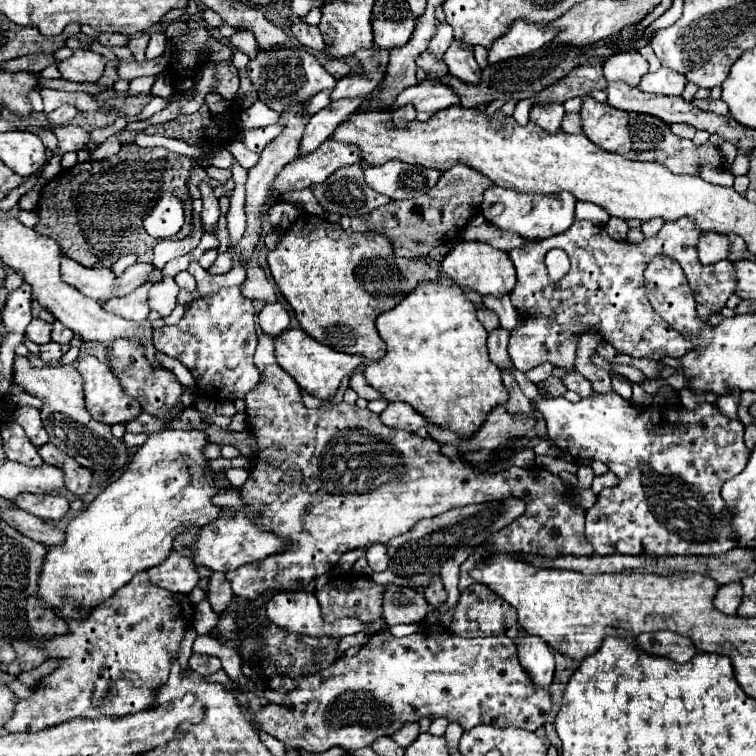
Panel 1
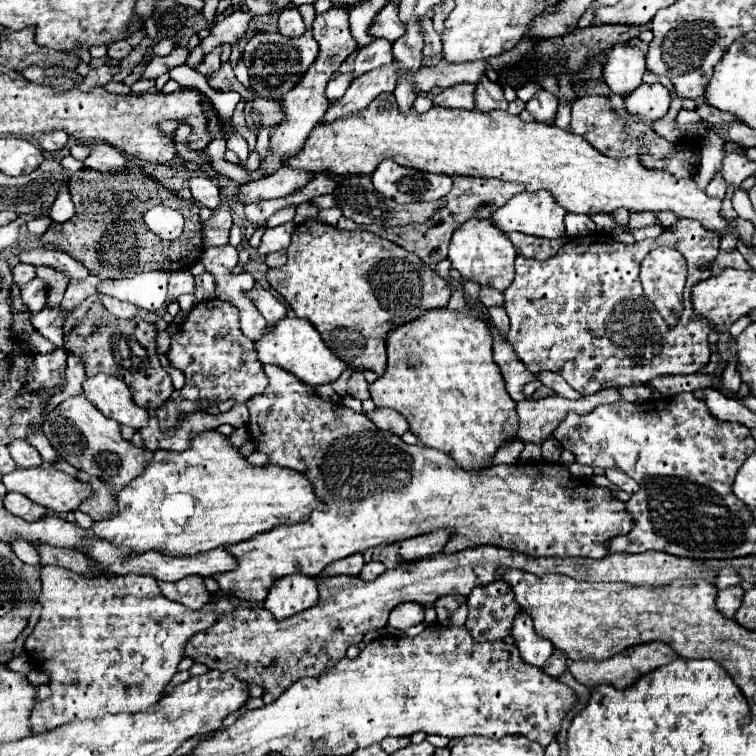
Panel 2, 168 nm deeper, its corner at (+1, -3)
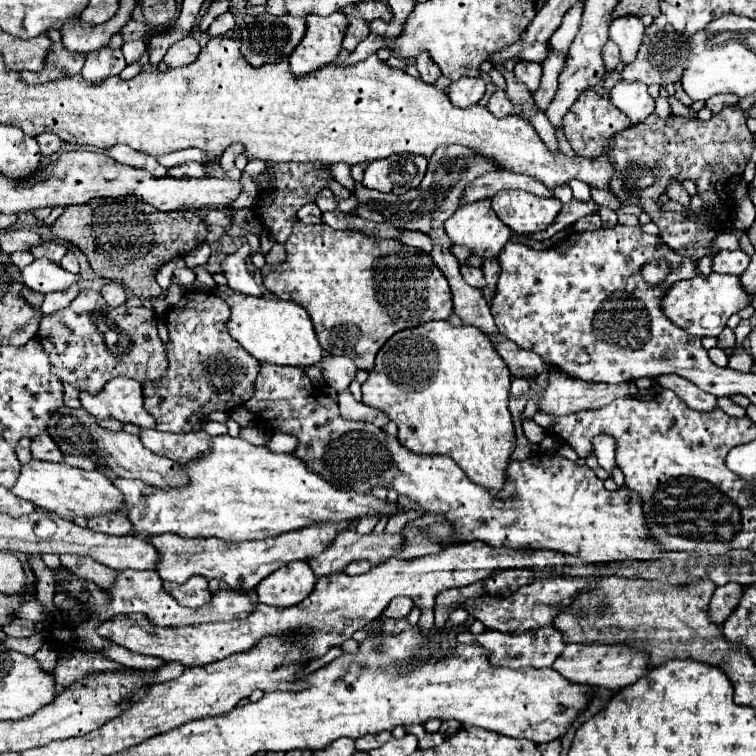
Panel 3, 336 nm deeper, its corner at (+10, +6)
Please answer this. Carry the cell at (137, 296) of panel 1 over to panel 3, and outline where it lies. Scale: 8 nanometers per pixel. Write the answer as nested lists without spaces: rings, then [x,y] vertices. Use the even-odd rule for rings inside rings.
[[[108,283],[108,285],[104,285],[100,293],[102,293],[104,301],[106,301],[110,307],[118,307],[118,305],[122,305],[122,303],[126,301],[126,291],[124,291],[124,287],[118,285],[118,283]]]

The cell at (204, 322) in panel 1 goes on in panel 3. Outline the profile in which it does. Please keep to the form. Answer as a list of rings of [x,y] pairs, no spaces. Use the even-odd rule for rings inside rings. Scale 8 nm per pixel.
[[[186,291],[178,305],[174,305],[166,315],[166,327],[170,341],[166,345],[168,355],[168,373],[160,381],[144,383],[144,409],[156,419],[156,429],[164,433],[190,433],[192,425],[212,411],[232,411],[234,407],[248,401],[254,393],[254,381],[260,369],[260,363],[246,353],[236,339],[228,333],[230,307],[226,301],[216,297],[212,291]]]

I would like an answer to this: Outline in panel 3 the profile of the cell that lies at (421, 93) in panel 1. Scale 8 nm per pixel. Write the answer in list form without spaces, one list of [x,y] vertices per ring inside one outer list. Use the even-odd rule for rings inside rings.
[[[460,77],[450,83],[446,93],[456,107],[470,107],[482,99],[486,93],[486,83],[480,77]]]

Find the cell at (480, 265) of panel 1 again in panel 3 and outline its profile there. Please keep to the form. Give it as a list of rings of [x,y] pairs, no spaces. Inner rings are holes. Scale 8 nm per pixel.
[[[478,201],[456,209],[444,223],[444,229],[454,245],[468,247],[480,259],[496,259],[512,235],[492,211],[490,201]]]

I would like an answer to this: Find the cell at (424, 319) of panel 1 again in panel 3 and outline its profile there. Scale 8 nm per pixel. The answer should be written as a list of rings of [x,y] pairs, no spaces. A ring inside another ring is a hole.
[[[428,321],[394,333],[376,355],[376,365],[362,383],[362,403],[382,409],[398,425],[398,441],[416,453],[444,453],[478,485],[500,491],[504,469],[516,447],[508,411],[510,373],[488,335],[474,325],[454,327],[450,321]]]

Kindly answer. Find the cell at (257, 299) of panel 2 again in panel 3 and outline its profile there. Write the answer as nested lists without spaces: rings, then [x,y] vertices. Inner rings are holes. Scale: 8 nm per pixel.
[[[244,245],[226,257],[226,261],[222,263],[222,273],[228,279],[228,287],[252,297],[262,297],[260,287],[256,285],[256,281],[252,279],[250,271],[246,269],[246,259],[250,257],[250,249],[246,249]]]

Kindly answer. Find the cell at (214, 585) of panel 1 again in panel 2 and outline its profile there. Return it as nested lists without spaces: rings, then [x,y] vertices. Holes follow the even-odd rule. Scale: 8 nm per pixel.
[[[41,566],[41,582],[43,590],[39,594],[39,602],[43,606],[43,614],[31,636],[25,640],[25,650],[35,668],[49,676],[53,694],[51,698],[37,702],[31,714],[33,734],[57,728],[75,718],[85,720],[105,714],[147,710],[163,696],[163,688],[177,672],[185,642],[193,634],[213,626],[221,616],[227,616],[235,610],[231,600],[225,596],[215,598],[215,606],[189,610],[167,600],[161,594],[155,578],[139,574],[125,574],[117,578],[83,578],[61,566]]]

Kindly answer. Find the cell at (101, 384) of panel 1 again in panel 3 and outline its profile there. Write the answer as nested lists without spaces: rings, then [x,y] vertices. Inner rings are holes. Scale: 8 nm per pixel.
[[[116,377],[108,381],[96,395],[82,391],[80,403],[90,415],[98,419],[114,417],[122,423],[134,423],[140,427],[156,425],[148,411],[142,407],[142,385],[128,377]]]

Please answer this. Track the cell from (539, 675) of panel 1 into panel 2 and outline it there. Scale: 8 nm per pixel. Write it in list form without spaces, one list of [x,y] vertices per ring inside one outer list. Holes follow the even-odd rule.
[[[521,610],[519,616],[513,620],[513,630],[511,636],[515,640],[515,646],[521,652],[521,658],[527,664],[533,664],[537,668],[543,668],[547,664],[547,658],[553,652],[553,644],[545,638],[541,638],[535,628],[533,622],[529,620],[529,616]]]

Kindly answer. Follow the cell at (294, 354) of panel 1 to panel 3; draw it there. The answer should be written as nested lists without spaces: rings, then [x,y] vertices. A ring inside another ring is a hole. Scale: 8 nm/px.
[[[218,287],[216,295],[230,305],[230,335],[260,363],[276,363],[276,365],[294,365],[294,367],[310,367],[322,361],[324,349],[320,347],[310,315],[304,307],[294,301],[274,301],[266,297],[248,297],[244,293],[232,293],[232,289]]]

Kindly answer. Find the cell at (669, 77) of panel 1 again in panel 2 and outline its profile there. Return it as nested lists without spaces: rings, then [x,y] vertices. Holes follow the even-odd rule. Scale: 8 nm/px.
[[[641,84],[629,98],[625,98],[625,110],[641,116],[643,120],[659,120],[667,114],[671,104],[671,92],[661,84]]]

